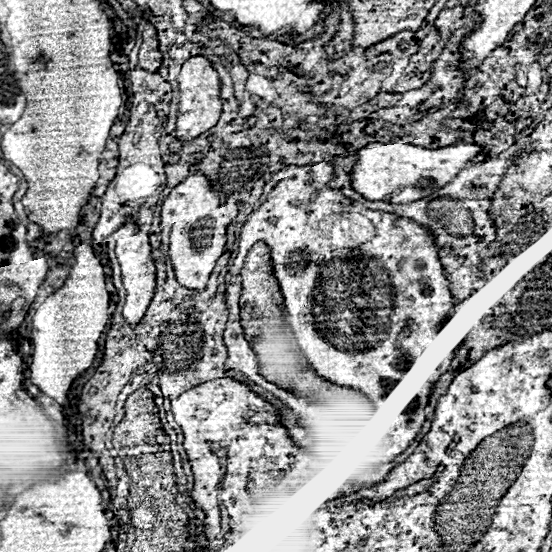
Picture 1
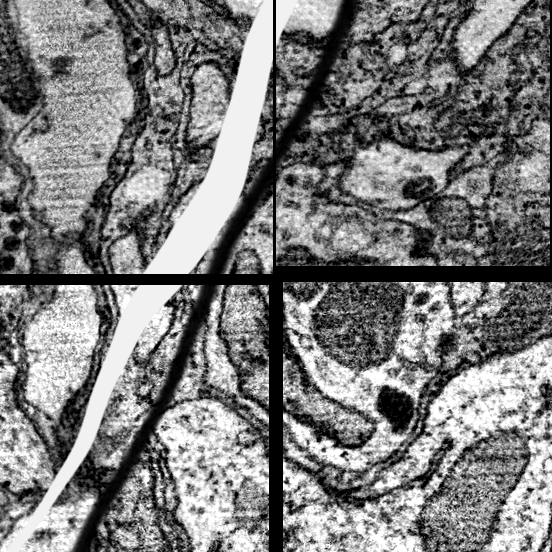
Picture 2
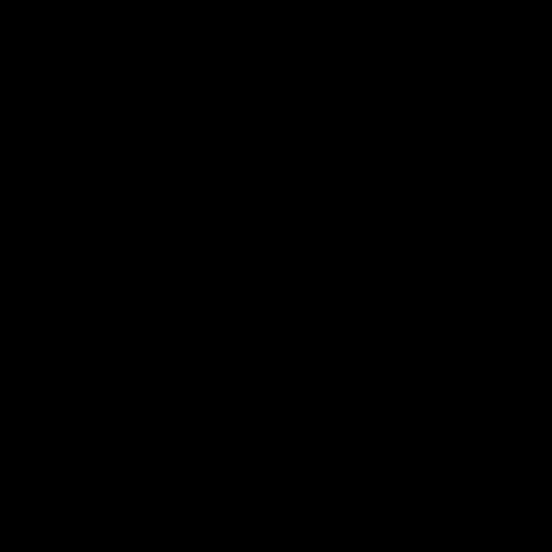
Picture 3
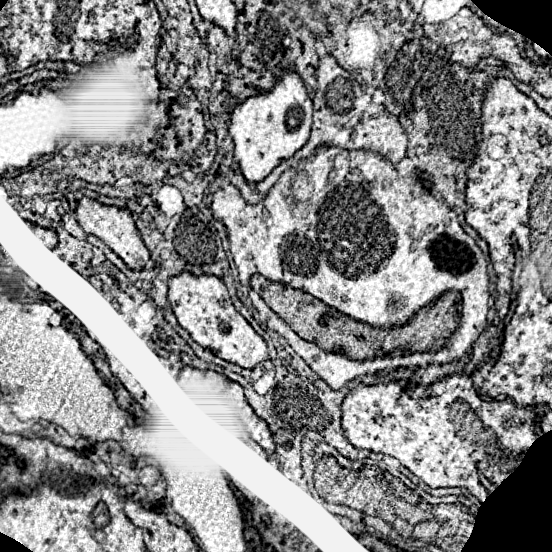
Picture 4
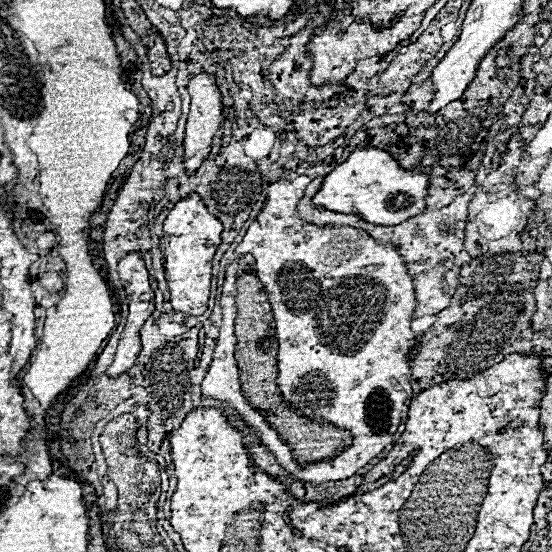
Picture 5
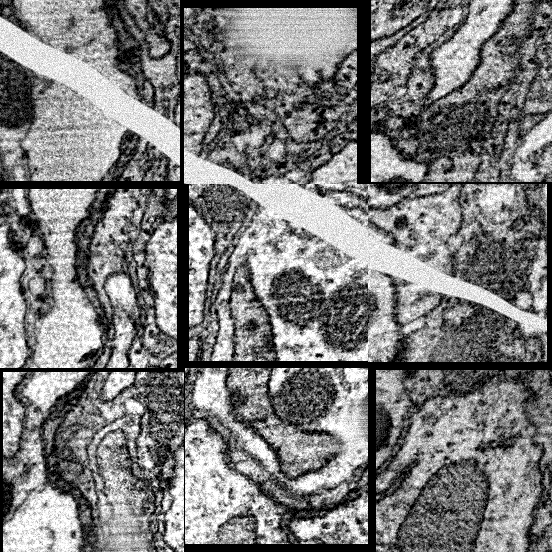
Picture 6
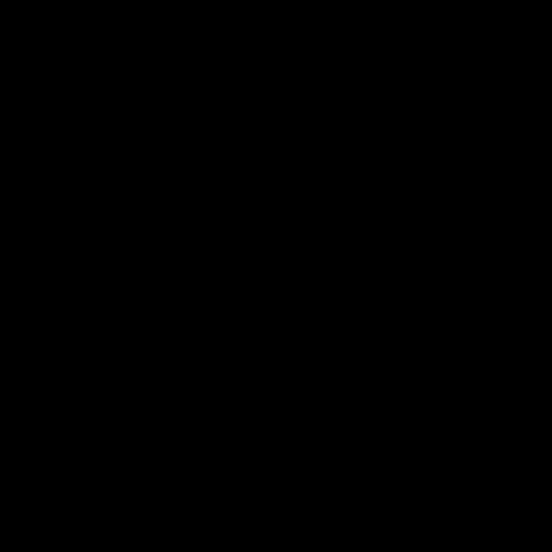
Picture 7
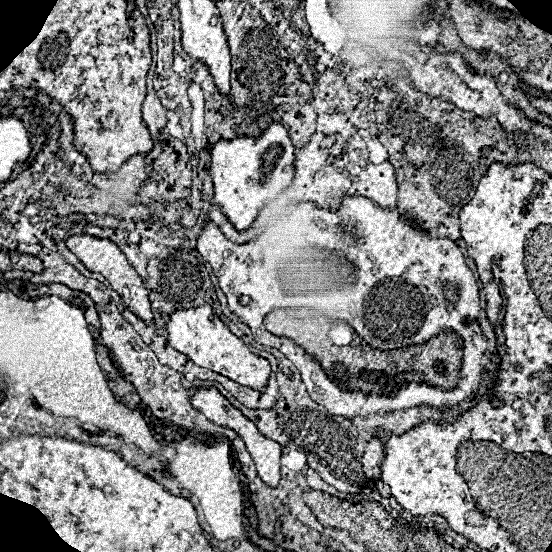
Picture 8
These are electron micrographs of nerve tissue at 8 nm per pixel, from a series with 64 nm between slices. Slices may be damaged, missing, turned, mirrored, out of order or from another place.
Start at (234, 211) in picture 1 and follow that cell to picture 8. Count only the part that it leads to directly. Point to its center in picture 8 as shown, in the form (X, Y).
(199, 333)

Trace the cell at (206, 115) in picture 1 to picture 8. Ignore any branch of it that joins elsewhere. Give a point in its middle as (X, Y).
(100, 254)

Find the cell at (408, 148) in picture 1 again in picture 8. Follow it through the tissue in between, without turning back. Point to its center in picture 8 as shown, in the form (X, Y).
(248, 174)

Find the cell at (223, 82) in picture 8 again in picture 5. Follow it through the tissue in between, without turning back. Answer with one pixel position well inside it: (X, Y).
(496, 10)

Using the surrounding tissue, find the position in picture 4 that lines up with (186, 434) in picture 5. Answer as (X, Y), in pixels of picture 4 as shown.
(363, 432)

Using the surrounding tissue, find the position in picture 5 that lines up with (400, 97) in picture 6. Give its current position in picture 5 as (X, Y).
(391, 113)

